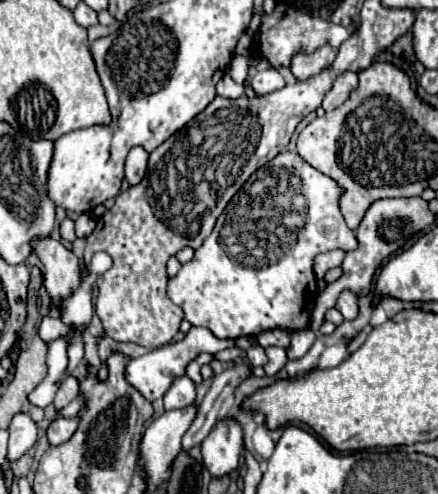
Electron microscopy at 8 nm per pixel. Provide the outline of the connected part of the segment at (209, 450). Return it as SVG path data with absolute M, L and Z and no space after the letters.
M219 420L217 426L211 430L211 434L201 444L203 466L209 470L209 474L213 478L223 478L223 476L231 474L233 470L237 470L241 454L243 454L243 432L235 420Z

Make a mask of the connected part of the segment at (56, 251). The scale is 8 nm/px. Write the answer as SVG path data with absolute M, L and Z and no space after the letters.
M45 236L45 238L31 238L29 242L33 254L39 256L39 260L43 262L45 266L45 288L53 300L51 304L51 316L55 318L57 316L57 300L61 300L61 296L65 296L65 292L69 292L69 288L77 288L77 280L79 280L79 262L75 258L75 254L71 250L67 250L61 242L53 240L51 236Z

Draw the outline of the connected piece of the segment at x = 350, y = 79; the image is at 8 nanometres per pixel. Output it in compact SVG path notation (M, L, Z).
M353 72L341 74L341 76L335 80L333 88L331 88L331 90L325 94L325 98L323 98L323 108L325 108L325 112L331 112L331 110L335 110L337 106L341 106L355 88L357 88L357 74L353 74Z

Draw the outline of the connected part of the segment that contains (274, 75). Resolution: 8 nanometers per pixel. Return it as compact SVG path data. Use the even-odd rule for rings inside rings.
M267 68L263 72L257 72L253 76L253 82L251 82L253 90L257 94L269 94L269 92L275 92L275 90L281 90L285 86L285 80L283 76L275 70L275 68Z

